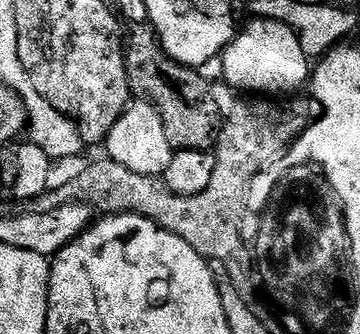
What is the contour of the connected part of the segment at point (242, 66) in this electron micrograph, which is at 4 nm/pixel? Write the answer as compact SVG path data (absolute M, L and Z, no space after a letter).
M249 19L249 24L239 29L232 43L224 49L224 80L240 94L267 94L284 98L296 94L310 80L310 57L302 50L300 37L289 24L280 20Z

